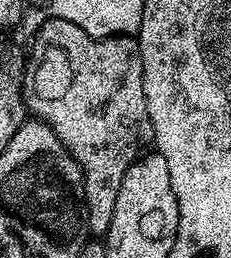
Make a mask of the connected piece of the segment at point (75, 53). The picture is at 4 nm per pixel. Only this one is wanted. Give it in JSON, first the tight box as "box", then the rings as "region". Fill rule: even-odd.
{"box":[23,19,153,237],"region":[[[46,19],[46,24],[37,32],[37,37],[33,40],[33,49],[27,52],[27,63],[25,75],[23,77],[23,95],[25,97],[25,107],[36,119],[42,120],[67,146],[67,150],[79,162],[79,166],[85,172],[85,218],[87,228],[94,237],[104,237],[111,226],[111,217],[115,214],[115,198],[119,198],[119,186],[123,186],[123,178],[127,174],[129,167],[153,144],[153,127],[151,118],[147,114],[147,98],[143,94],[143,58],[141,57],[141,45],[132,35],[127,36],[88,36],[75,22],[66,20]]]}

